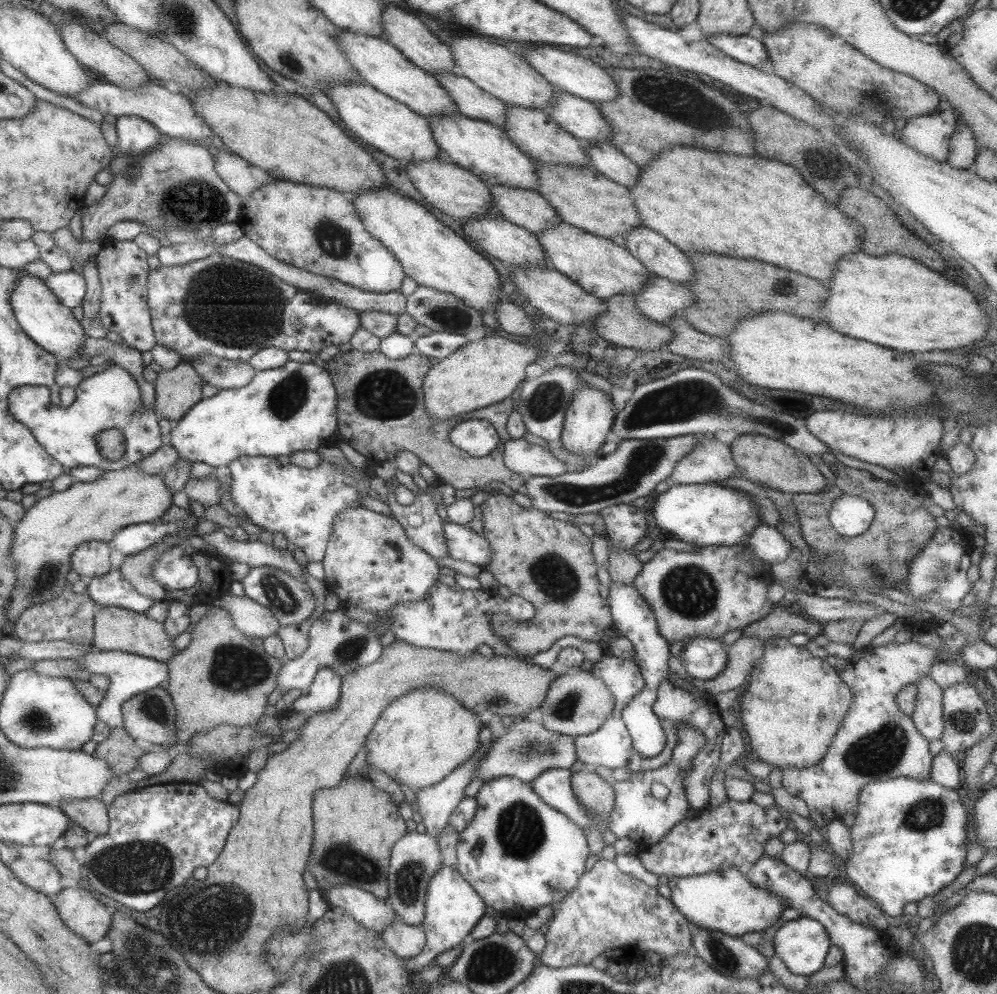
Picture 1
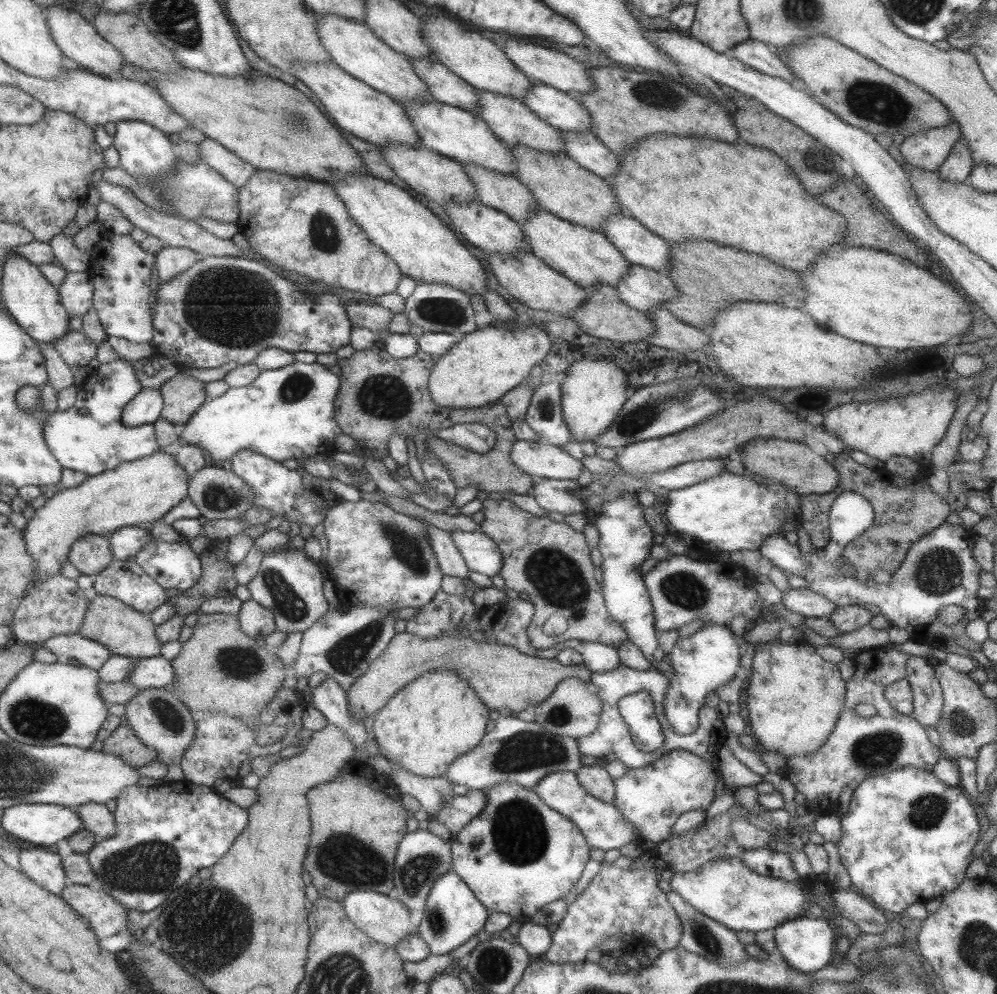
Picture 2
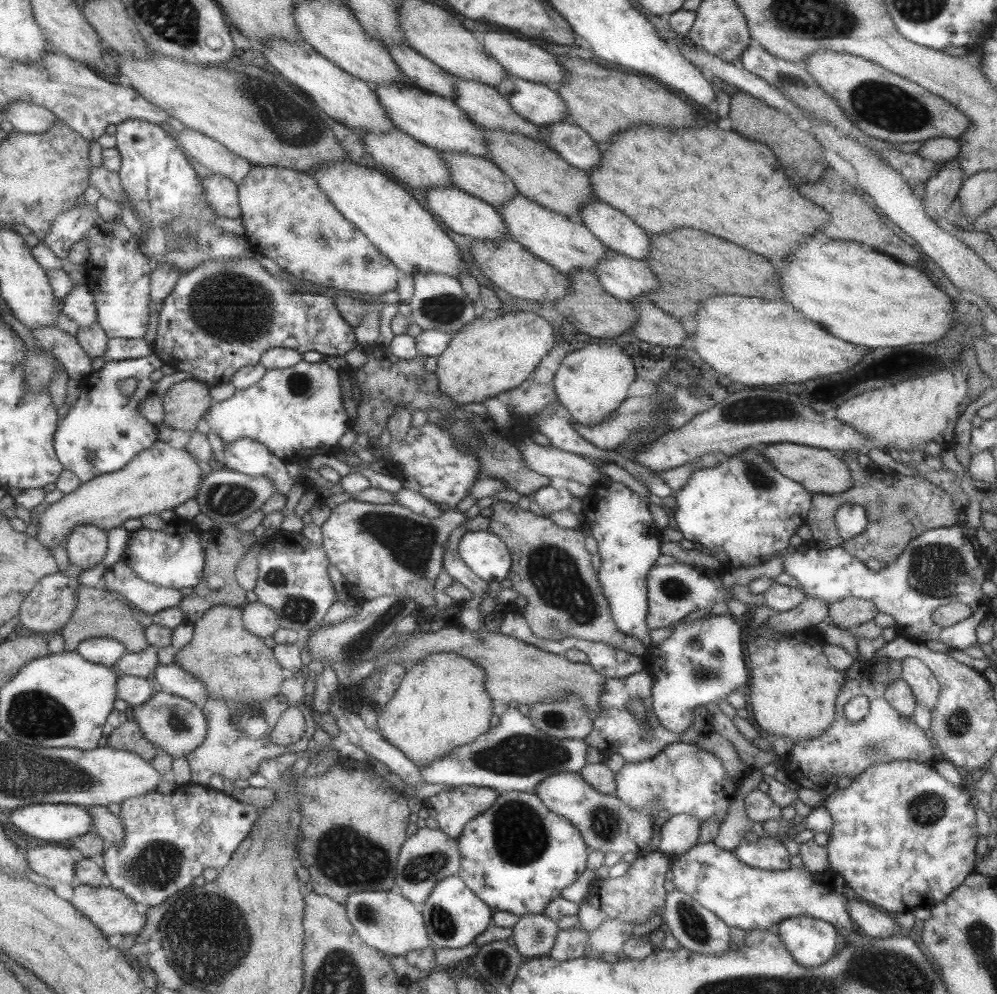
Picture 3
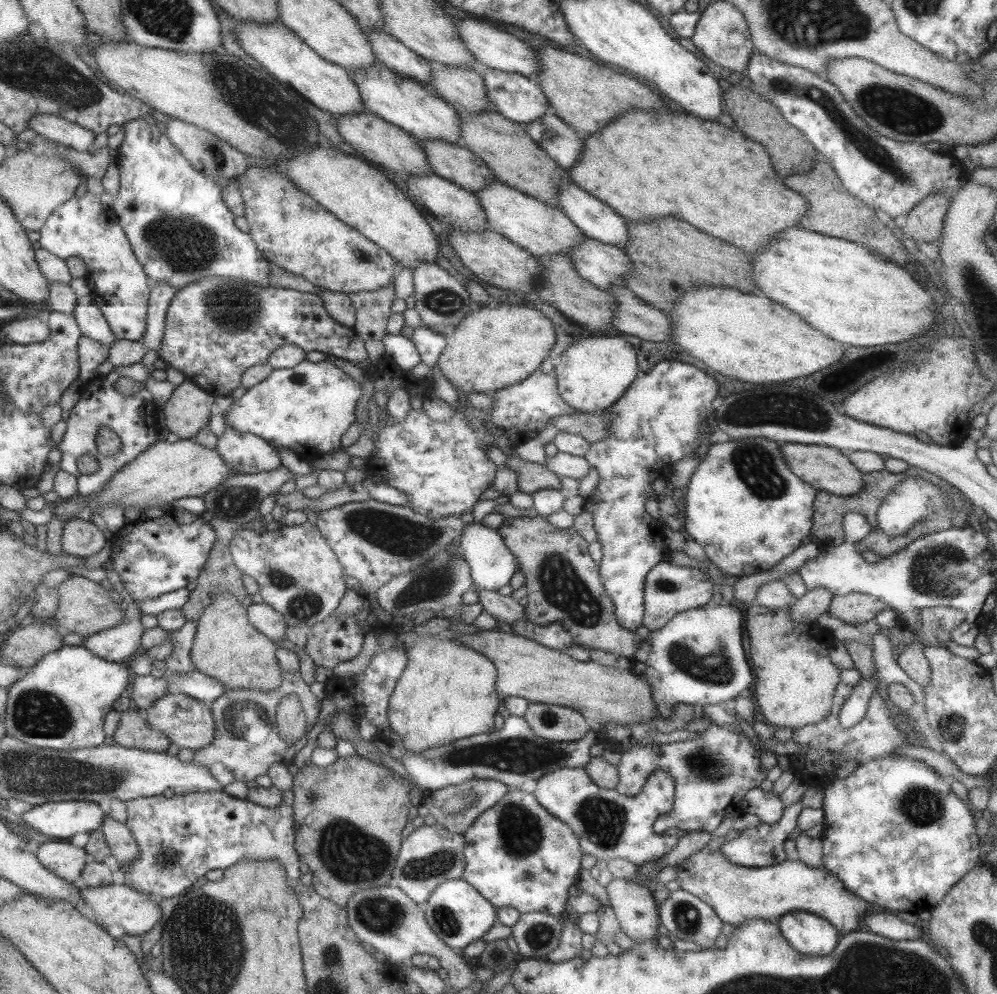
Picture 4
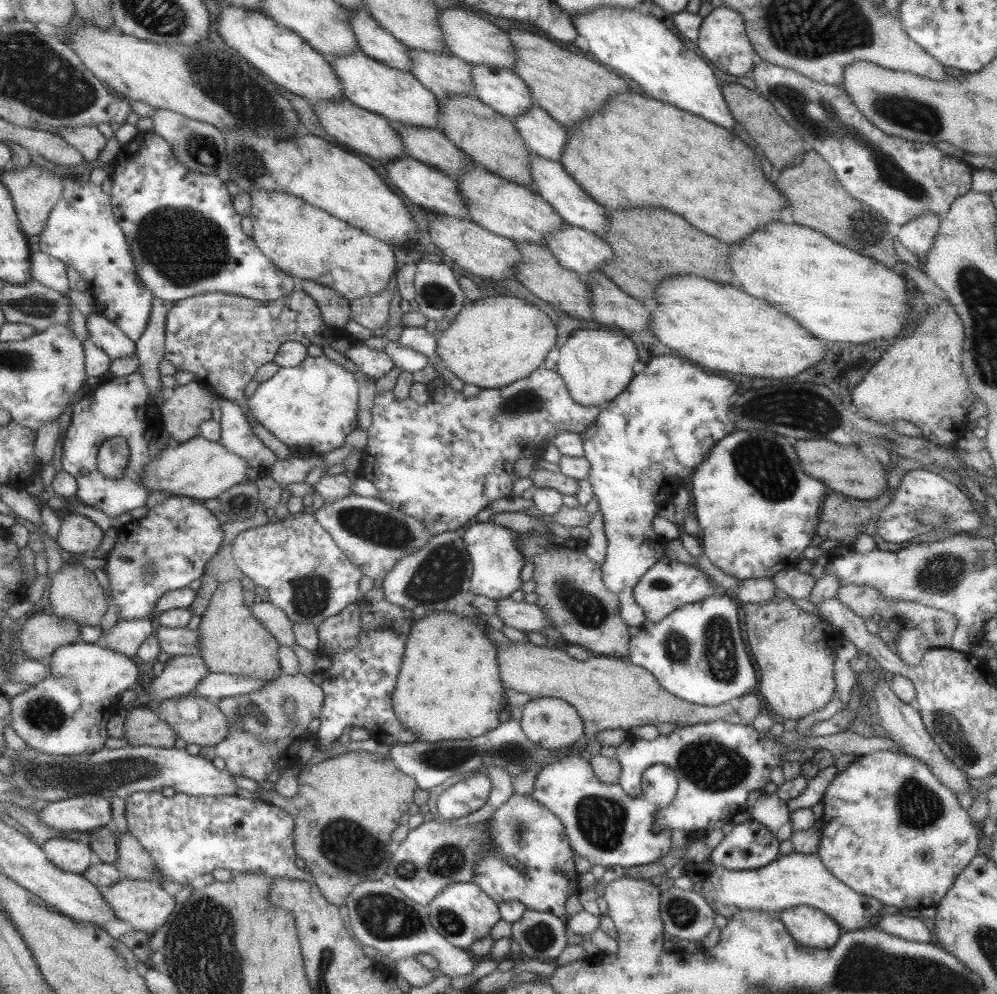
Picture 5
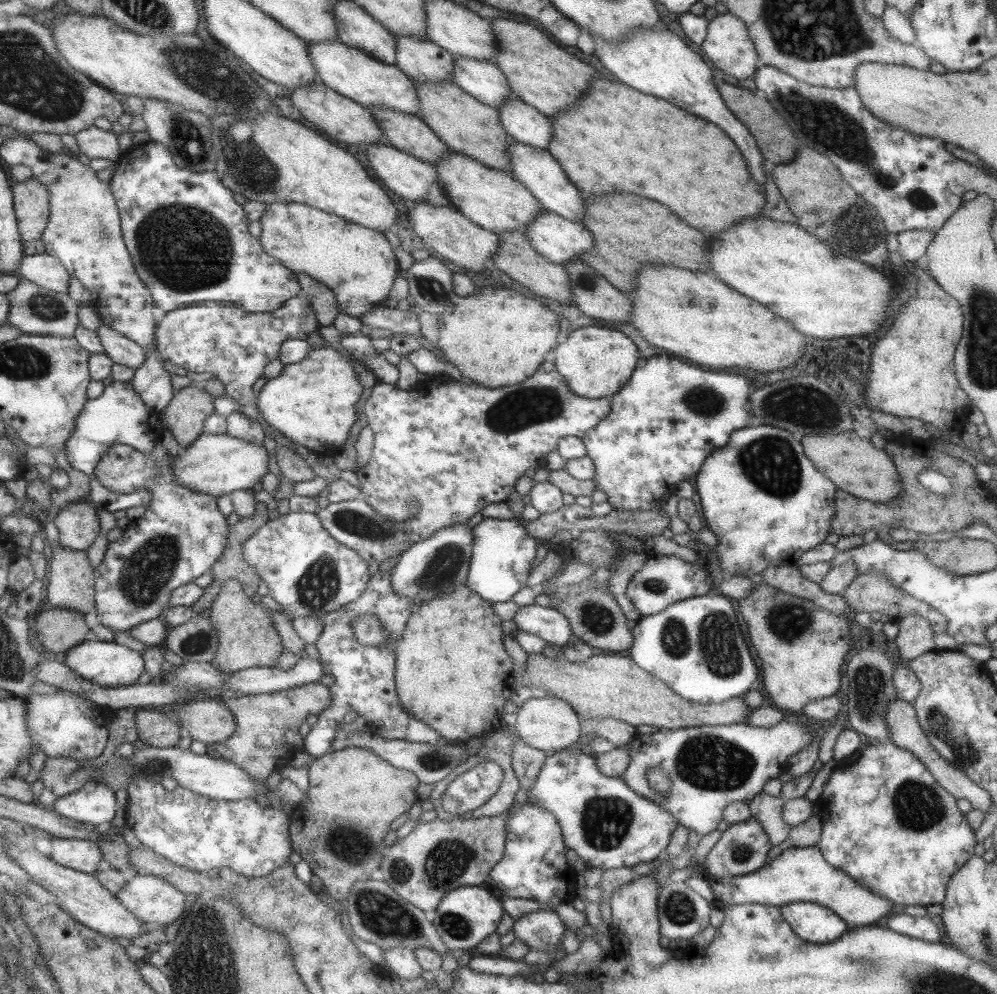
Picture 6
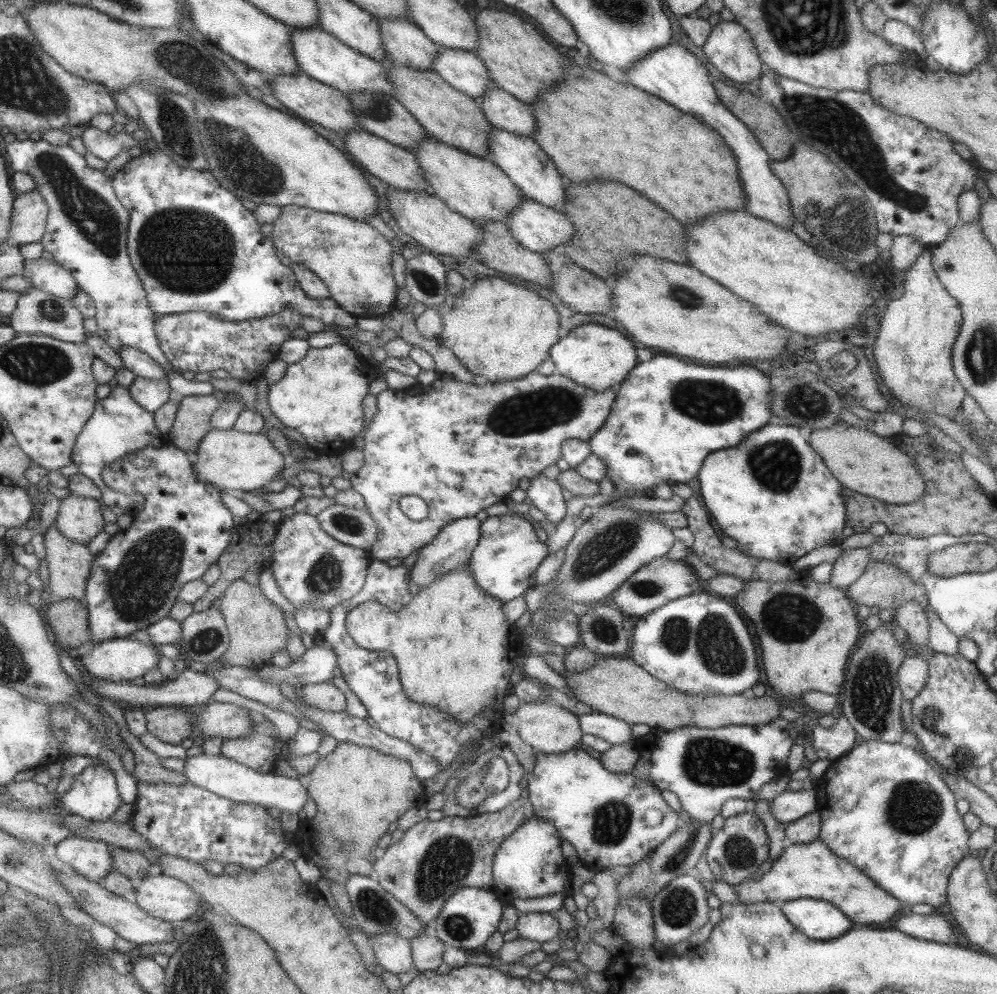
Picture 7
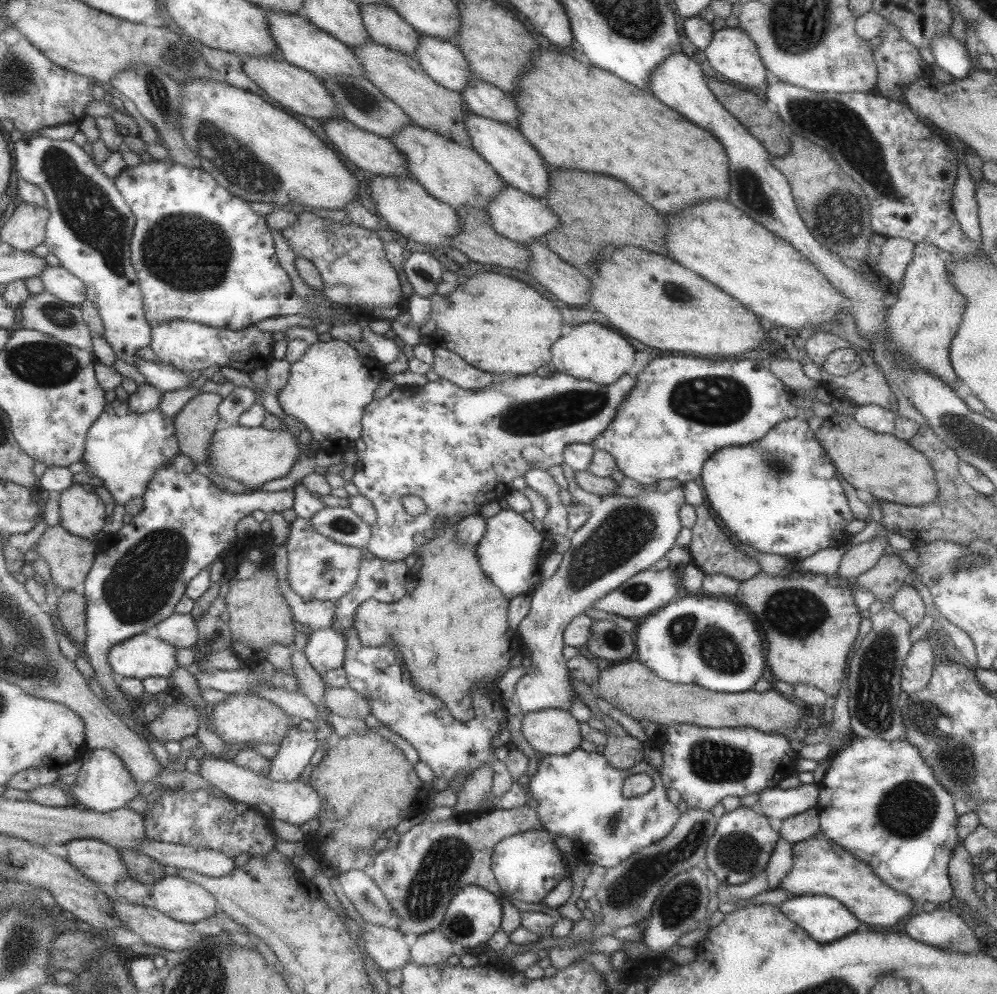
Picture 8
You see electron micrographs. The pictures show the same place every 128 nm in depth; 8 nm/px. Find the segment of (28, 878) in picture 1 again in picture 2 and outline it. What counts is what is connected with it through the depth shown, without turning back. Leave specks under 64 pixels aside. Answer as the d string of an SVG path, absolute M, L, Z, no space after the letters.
M40 846L20 849L18 866L29 880L53 894L58 895L63 887L72 883L65 876L59 855Z

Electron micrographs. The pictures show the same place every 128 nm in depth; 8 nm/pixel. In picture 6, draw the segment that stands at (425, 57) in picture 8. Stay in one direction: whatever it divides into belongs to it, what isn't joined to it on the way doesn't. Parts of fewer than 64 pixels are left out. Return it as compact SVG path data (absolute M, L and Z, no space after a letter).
M457 57L453 60L451 83L475 100L490 108L499 109L515 95L509 90L505 76L491 61Z

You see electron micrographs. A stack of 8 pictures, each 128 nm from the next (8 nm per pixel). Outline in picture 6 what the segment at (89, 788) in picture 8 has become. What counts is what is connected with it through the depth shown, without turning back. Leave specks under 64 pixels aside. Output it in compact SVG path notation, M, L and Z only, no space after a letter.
M88 778L79 790L57 797L51 808L59 817L95 826L113 820L117 802L110 788Z

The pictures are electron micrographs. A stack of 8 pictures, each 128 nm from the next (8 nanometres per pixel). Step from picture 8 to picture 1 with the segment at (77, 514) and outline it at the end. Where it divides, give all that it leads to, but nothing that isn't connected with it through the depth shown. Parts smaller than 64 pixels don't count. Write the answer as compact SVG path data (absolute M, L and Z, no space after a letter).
M100 541L83 542L71 553L70 569L85 580L101 577L111 571L108 544Z

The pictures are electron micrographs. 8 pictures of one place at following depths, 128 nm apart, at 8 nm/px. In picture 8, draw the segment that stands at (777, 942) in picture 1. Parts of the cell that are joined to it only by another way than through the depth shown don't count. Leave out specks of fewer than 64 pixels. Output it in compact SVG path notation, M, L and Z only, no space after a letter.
M822 894L792 895L779 908L791 922L820 943L855 932L860 922L838 900Z

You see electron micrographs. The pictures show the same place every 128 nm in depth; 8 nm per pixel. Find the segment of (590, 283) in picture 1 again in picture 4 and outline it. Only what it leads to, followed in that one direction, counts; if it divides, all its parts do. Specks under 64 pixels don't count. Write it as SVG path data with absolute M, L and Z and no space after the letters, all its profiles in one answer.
M497 180L473 194L477 195L488 218L488 228L502 234L508 241L515 243L536 258L554 254L567 255L586 237L559 206L545 204Z

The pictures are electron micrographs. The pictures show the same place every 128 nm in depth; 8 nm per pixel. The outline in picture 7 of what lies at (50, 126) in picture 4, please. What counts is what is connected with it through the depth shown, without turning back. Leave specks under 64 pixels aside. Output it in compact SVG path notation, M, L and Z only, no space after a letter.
M90 125L83 130L80 137L87 152L91 152L93 156L104 161L111 160L120 150L125 150L132 146L131 144L135 144L131 135L127 135L123 131L108 133Z

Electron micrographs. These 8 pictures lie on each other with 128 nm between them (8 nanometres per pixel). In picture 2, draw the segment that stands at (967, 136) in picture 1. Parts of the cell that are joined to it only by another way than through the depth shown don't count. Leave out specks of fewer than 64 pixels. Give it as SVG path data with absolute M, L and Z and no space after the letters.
M960 135L945 157L943 164L938 168L939 178L951 184L966 183L973 164L966 140Z

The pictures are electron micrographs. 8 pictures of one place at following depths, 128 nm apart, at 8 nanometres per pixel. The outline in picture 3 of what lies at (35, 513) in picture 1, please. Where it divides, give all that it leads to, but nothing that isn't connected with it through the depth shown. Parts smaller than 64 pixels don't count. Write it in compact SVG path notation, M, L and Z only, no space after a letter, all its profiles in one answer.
M156 440L124 464L121 470L82 482L75 490L50 504L38 515L39 526L34 538L45 549L51 550L53 546L63 543L73 528L80 525L95 526L106 531L122 526L129 518L172 510L182 502L195 498L201 477L212 465L201 465L185 449L175 449L167 442Z

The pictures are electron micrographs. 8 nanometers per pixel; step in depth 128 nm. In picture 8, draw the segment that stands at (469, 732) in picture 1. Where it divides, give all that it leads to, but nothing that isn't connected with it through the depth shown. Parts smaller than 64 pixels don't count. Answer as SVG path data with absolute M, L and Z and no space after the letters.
M444 527L437 530L434 537L420 541L422 564L412 576L417 583L413 591L406 593L397 603L383 603L375 597L361 602L352 614L351 626L363 646L394 644L403 657L407 673L411 675L412 685L437 698L439 705L457 722L469 725L474 718L472 690L476 686L491 690L497 678L510 668L509 659L525 653L523 642L516 629L509 626L506 613L509 600L479 569L474 548L455 541L454 527Z

